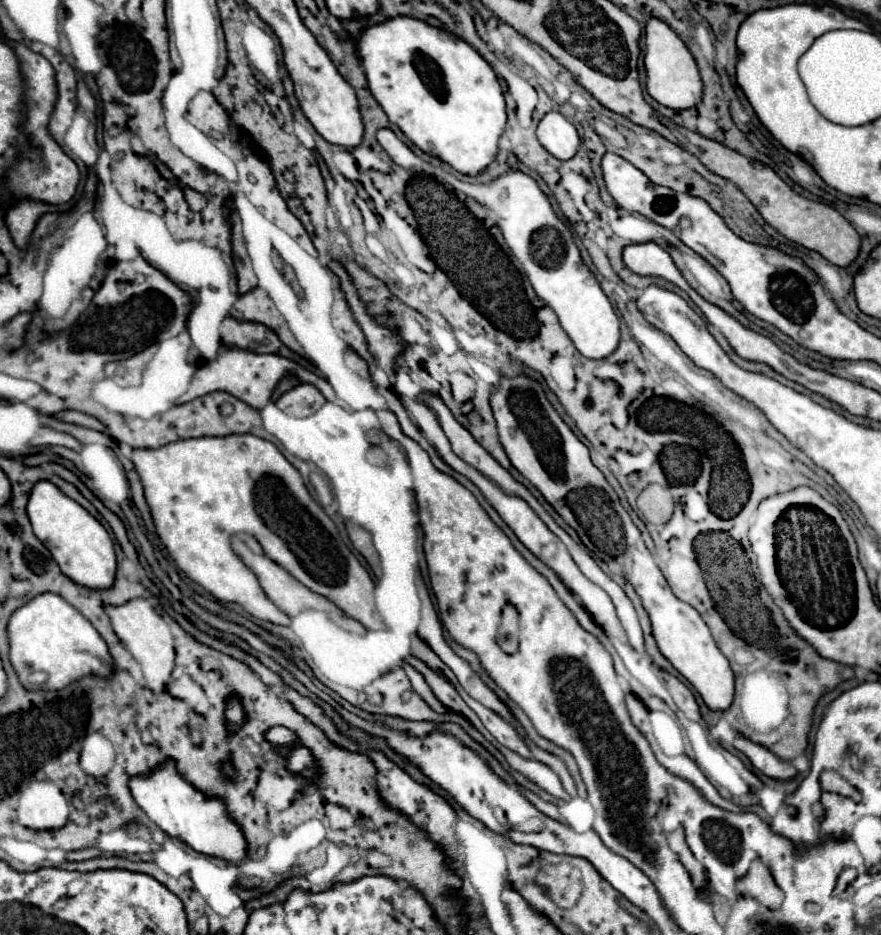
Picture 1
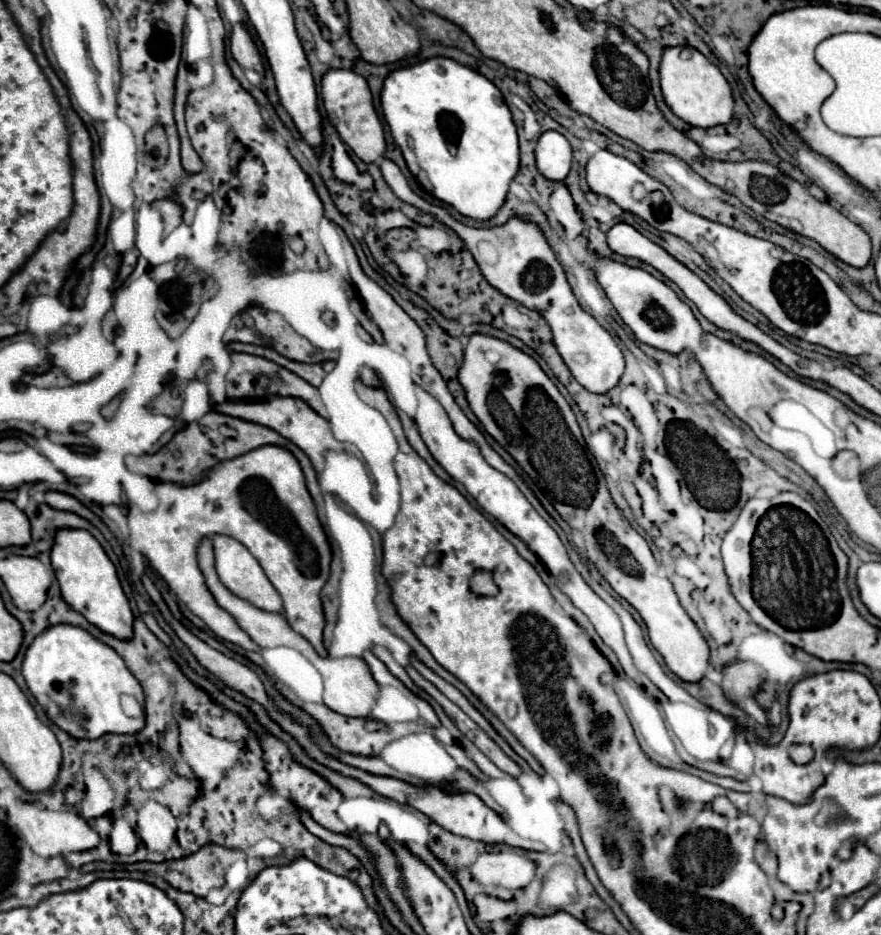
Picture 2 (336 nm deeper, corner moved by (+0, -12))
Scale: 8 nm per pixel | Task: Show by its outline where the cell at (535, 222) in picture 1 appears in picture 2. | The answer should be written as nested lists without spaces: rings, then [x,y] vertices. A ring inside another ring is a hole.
[[[383,157],[379,161],[379,167],[381,167],[385,181],[389,183],[389,187],[393,189],[393,193],[399,199],[403,199],[409,205],[415,205],[417,209],[421,209],[425,213],[431,213],[441,223],[451,227],[465,241],[465,245],[473,253],[481,273],[495,289],[499,289],[507,297],[523,303],[527,309],[539,311],[545,317],[545,321],[549,323],[549,327],[553,331],[553,343],[555,343],[559,355],[563,357],[563,361],[569,367],[569,371],[573,373],[573,377],[587,391],[607,393],[609,389],[613,389],[619,383],[623,369],[625,369],[625,359],[623,359],[619,345],[589,313],[585,313],[581,309],[581,305],[577,303],[577,299],[569,287],[563,267],[559,265],[551,245],[547,243],[547,239],[537,223],[521,221],[521,217],[513,217],[513,221],[499,225],[497,229],[469,227],[469,225],[453,219],[445,207],[433,205],[433,203],[425,201],[423,197],[419,197],[417,193],[413,193],[405,175],[391,159]],[[479,247],[491,247],[491,249],[479,249]]]

